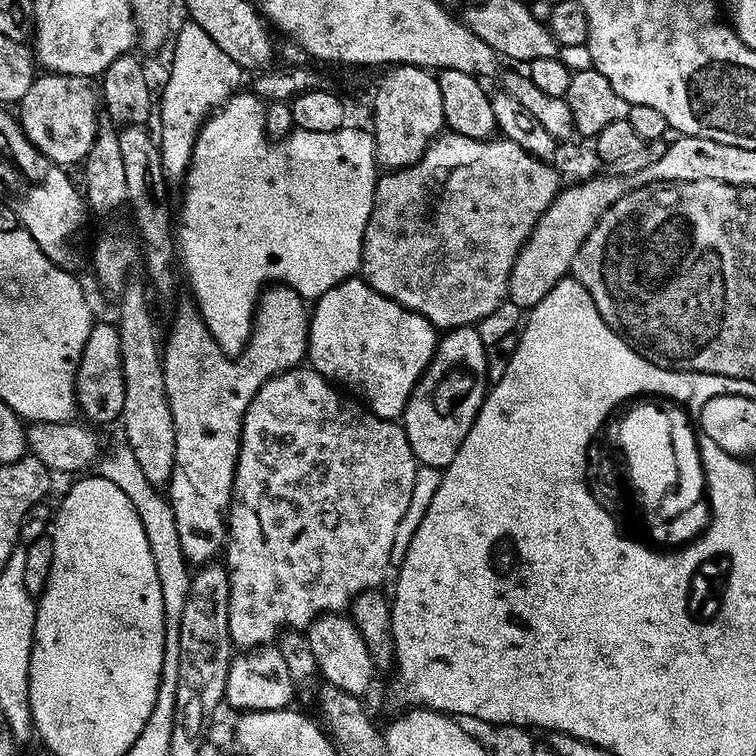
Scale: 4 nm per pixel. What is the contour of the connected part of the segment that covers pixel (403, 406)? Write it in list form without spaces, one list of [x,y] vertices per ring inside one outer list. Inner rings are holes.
[[[363,278],[342,282],[315,301],[310,319],[311,367],[366,402],[378,418],[403,421],[414,390],[436,356],[438,330],[435,326],[398,302],[378,294]]]

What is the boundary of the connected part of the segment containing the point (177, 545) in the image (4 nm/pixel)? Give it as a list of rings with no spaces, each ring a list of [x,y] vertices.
[[[121,446],[117,452],[112,452],[107,456],[108,453],[99,461],[98,474],[103,480],[114,482],[114,486],[118,486],[118,490],[122,490],[122,494],[126,494],[130,498],[130,502],[134,502],[134,506],[148,531],[151,550],[155,556],[160,576],[169,578],[168,576],[186,575],[188,568],[190,569],[190,561],[184,554],[182,538],[178,534],[176,509],[172,507],[169,497],[165,493],[163,496],[160,493],[163,491],[157,485],[152,484],[150,478],[146,478],[146,470],[142,470],[142,466],[136,455],[132,453],[131,448]]]

